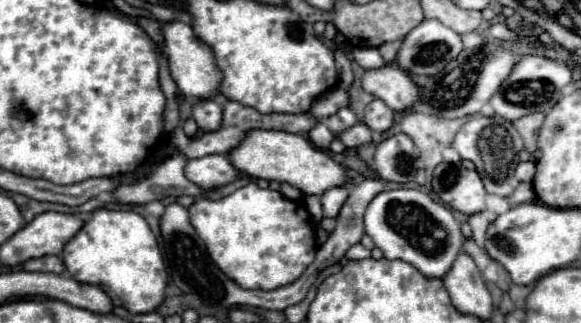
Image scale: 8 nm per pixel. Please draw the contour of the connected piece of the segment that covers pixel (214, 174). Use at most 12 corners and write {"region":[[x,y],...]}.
{"region":[[223,154],[187,160],[187,178],[225,186],[243,174]]}

